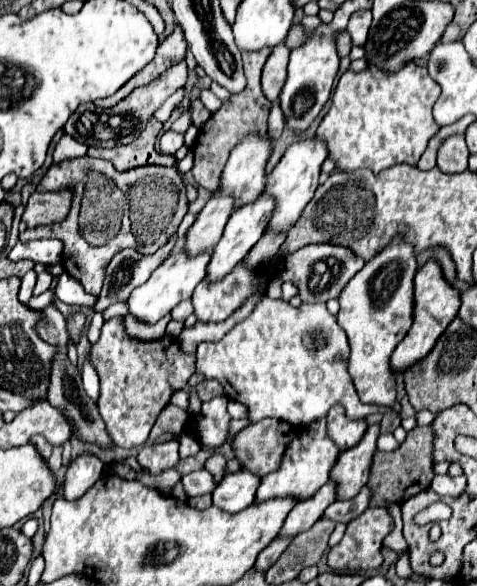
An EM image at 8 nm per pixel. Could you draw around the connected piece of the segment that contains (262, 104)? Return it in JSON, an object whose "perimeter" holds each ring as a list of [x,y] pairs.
{"perimeter":[[[262,49],[262,51],[242,51],[242,61],[244,61],[244,71],[248,77],[248,85],[240,95],[232,95],[230,103],[224,103],[200,129],[200,135],[194,143],[194,167],[192,167],[192,175],[196,179],[198,185],[202,185],[208,191],[216,191],[220,185],[220,175],[222,175],[222,167],[226,165],[226,159],[230,155],[230,151],[234,149],[234,145],[238,145],[250,131],[258,131],[258,133],[266,133],[266,121],[268,121],[268,113],[270,113],[270,101],[264,97],[262,89],[260,89],[260,73],[262,67],[268,59],[268,55],[272,53],[272,49]]]}

